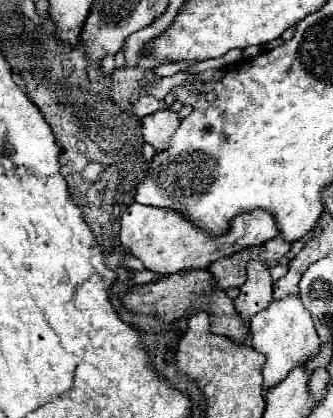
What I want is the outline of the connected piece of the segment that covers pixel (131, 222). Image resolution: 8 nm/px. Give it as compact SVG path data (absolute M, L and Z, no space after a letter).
M133 202L121 216L119 240L147 266L147 270L173 274L173 272L183 272L191 268L209 268L209 264L213 264L215 260L231 256L243 248L261 246L267 240L275 238L277 234L279 234L277 220L273 218L273 214L261 208L235 216L229 222L227 232L223 232L221 236L211 236L209 232L201 230L189 218L185 218L183 214L171 208L155 208L155 206L151 208L151 206Z

